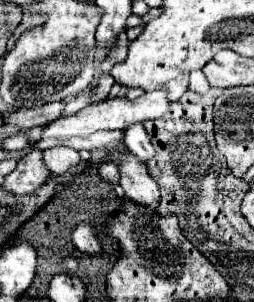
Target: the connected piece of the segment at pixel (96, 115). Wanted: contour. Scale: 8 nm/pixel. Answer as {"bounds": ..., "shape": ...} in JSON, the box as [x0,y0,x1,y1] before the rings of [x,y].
{"bounds":[44,91,168,139],"shape":[[[150,91],[144,93],[142,97],[128,101],[128,99],[108,99],[96,107],[86,107],[80,113],[66,117],[66,119],[56,119],[52,121],[46,131],[44,131],[44,139],[46,137],[72,137],[72,135],[92,135],[96,131],[114,131],[114,129],[128,129],[132,123],[142,123],[148,119],[156,119],[162,117],[164,111],[168,109],[168,99],[166,99],[166,91]]]}

